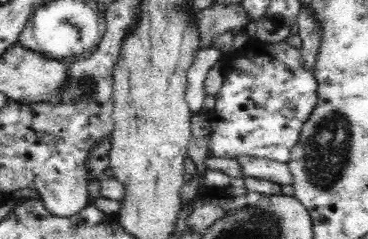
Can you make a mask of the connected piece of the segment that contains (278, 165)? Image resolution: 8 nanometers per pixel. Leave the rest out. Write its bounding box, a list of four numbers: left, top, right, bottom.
[235,155,293,185]

